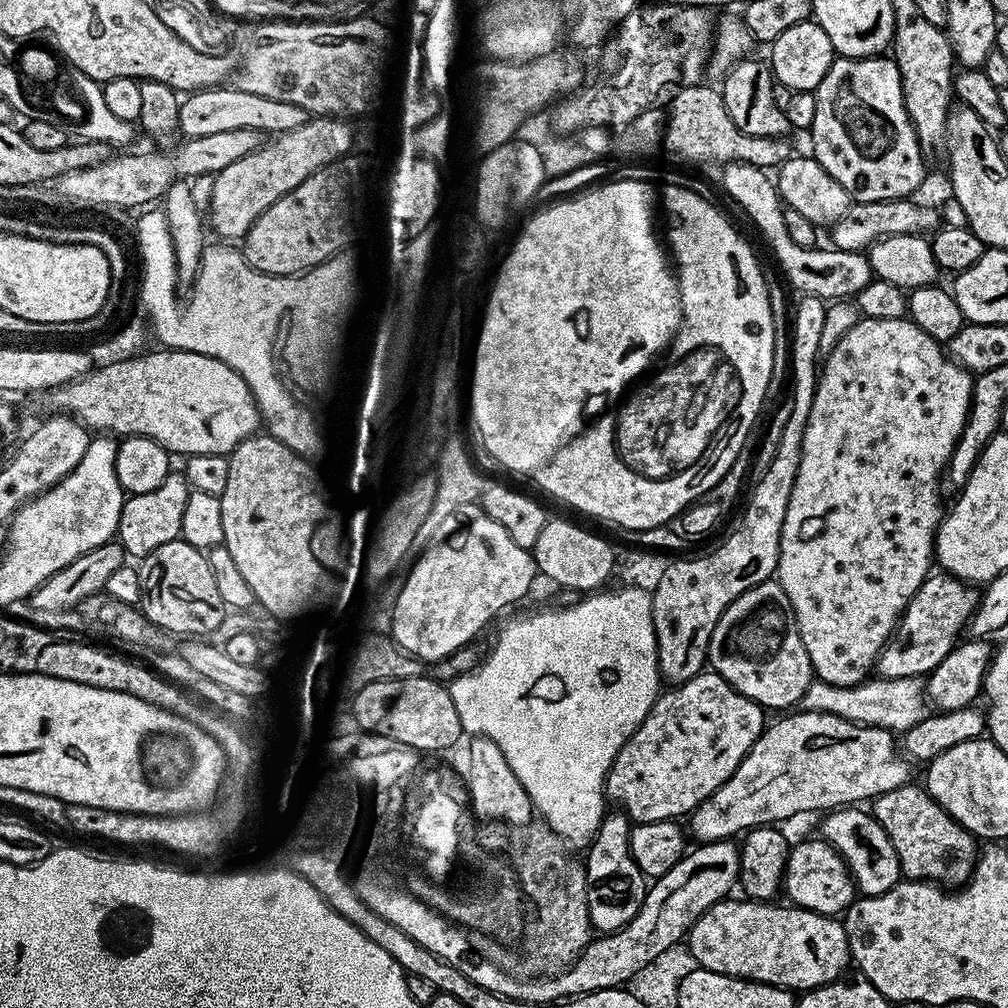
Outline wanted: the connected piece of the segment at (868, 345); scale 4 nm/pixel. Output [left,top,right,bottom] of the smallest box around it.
[774,318,974,686]

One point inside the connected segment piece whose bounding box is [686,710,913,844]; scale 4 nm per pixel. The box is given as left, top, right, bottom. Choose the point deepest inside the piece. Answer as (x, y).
(812, 761)

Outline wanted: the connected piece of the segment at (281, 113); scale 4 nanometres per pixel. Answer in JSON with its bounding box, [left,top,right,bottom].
[179,86,310,138]

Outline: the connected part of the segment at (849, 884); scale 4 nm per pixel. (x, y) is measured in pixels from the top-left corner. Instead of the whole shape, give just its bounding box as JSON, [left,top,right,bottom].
[783,838,857,917]

